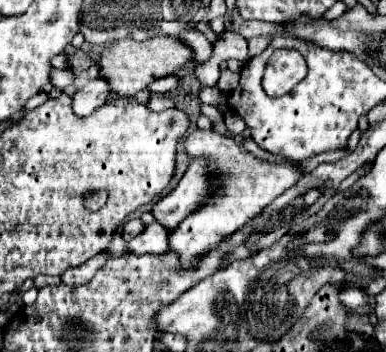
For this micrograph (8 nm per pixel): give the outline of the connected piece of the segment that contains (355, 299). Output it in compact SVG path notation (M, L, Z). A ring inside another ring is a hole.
M347 288L339 294L339 300L341 304L345 304L347 308L359 308L359 306L365 306L369 296L361 290L361 288Z

